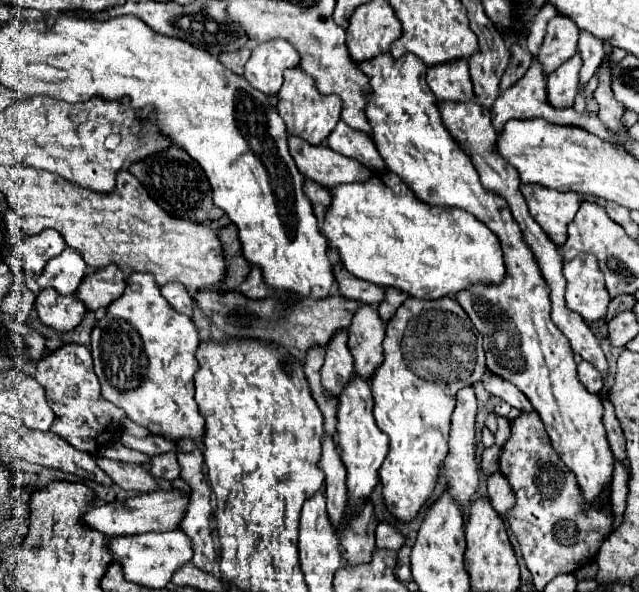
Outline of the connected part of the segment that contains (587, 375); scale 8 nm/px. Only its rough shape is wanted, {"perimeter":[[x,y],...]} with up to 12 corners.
{"perimeter":[[592,363],[578,365],[578,379],[590,393],[600,393],[602,377]]}

